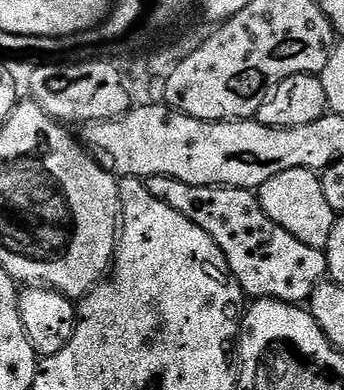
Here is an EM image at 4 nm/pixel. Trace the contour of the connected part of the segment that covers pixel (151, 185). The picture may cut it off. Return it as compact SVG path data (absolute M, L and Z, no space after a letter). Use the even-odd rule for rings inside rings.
M149 177L146 184L154 199L162 199L162 203L174 207L174 211L182 211L186 219L198 223L198 227L222 247L234 279L249 298L269 297L303 306L312 296L314 287L328 277L327 252L306 247L306 243L294 239L290 231L278 227L278 223L262 211L260 198L253 190L225 185L191 185L169 177Z

